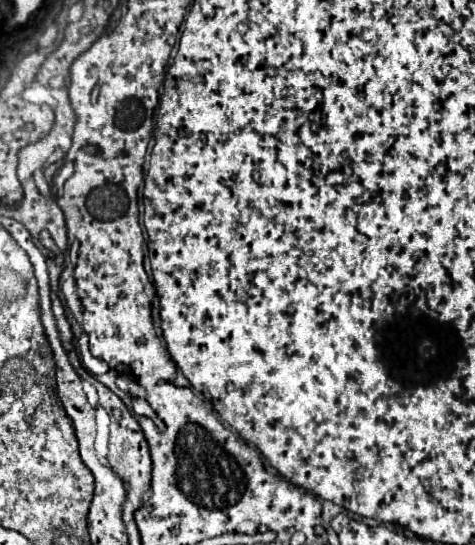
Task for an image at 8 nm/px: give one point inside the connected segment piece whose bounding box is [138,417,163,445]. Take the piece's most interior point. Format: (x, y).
(149, 428)

